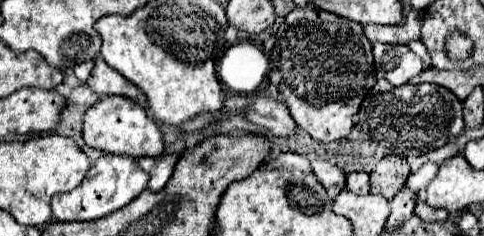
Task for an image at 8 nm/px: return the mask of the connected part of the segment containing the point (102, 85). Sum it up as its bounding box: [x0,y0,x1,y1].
[87,56,145,106]

